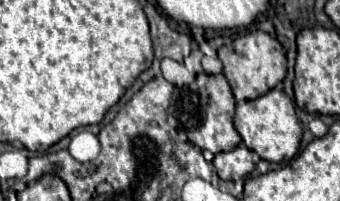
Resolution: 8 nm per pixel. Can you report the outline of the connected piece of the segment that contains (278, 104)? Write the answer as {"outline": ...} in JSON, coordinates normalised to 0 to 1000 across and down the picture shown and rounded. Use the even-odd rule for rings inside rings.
{"outline":[[[800,438],[800,458],[729,498],[718,517],[694,527],[688,627],[700,667],[712,677],[712,706],[741,736],[771,796],[788,806],[847,806],[871,776],[888,697],[888,607],[871,577],[865,507],[841,478],[829,438]]]}

